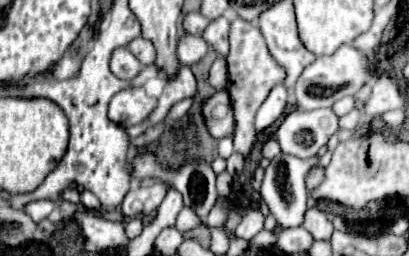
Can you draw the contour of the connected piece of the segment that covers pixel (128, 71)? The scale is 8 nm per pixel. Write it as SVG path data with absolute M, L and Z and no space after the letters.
M124 47L116 49L112 53L112 59L110 59L110 69L116 77L120 79L126 79L126 81L132 81L140 71L142 71L142 63Z

